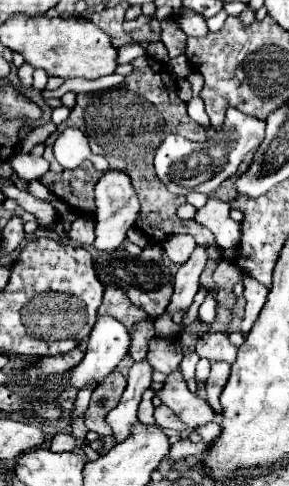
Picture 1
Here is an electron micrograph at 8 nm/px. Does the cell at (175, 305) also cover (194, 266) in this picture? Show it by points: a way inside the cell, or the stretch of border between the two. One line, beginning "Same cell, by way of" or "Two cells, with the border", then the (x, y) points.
Same cell, by way of (179, 302)

